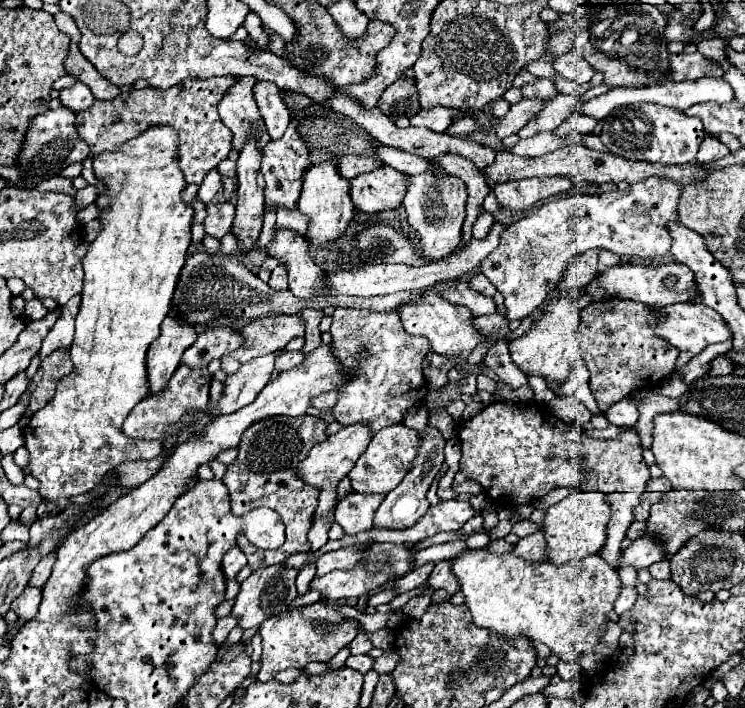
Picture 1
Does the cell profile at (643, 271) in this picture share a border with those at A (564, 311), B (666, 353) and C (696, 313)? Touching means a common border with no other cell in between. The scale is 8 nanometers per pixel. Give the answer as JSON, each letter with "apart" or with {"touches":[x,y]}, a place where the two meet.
{"A":"apart","B":{"touches":[635,300]},"C":{"touches":[677,303]}}

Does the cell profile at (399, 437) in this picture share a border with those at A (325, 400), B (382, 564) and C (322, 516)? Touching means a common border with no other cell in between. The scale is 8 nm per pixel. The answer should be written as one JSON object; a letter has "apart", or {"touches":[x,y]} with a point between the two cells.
{"A":"apart","B":"apart","C":{"touches":[361,454]}}

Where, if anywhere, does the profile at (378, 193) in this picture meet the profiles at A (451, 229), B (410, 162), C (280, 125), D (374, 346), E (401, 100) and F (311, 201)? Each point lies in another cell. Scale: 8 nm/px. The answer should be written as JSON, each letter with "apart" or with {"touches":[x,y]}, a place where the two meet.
{"A":{"touches":[407,187]},"B":{"touches":[397,169]},"C":"apart","D":"apart","E":"apart","F":{"touches":[350,194]}}

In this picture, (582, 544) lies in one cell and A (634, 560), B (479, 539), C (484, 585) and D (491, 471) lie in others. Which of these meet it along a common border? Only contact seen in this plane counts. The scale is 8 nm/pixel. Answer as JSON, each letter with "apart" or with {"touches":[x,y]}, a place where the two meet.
{"A":"apart","B":"apart","C":{"touches":[573,560]},"D":{"touches":[611,511]}}

